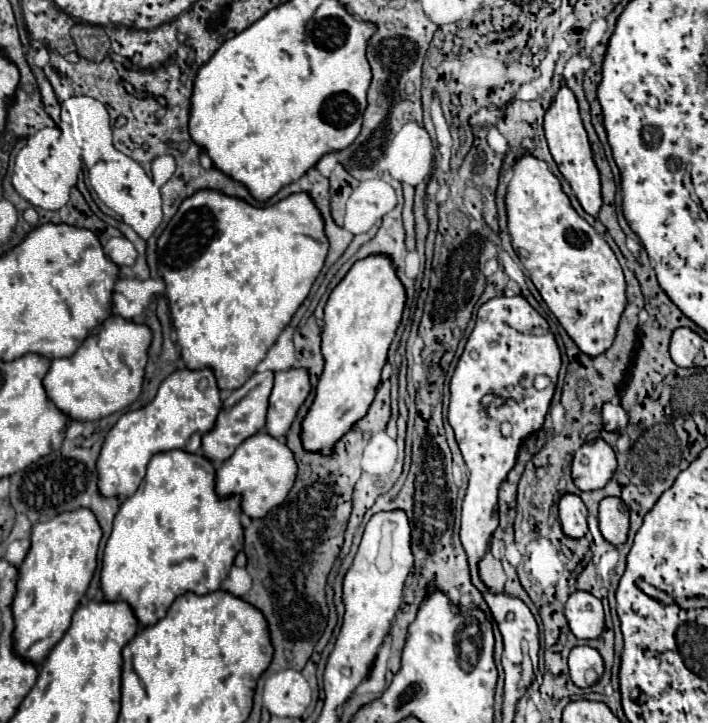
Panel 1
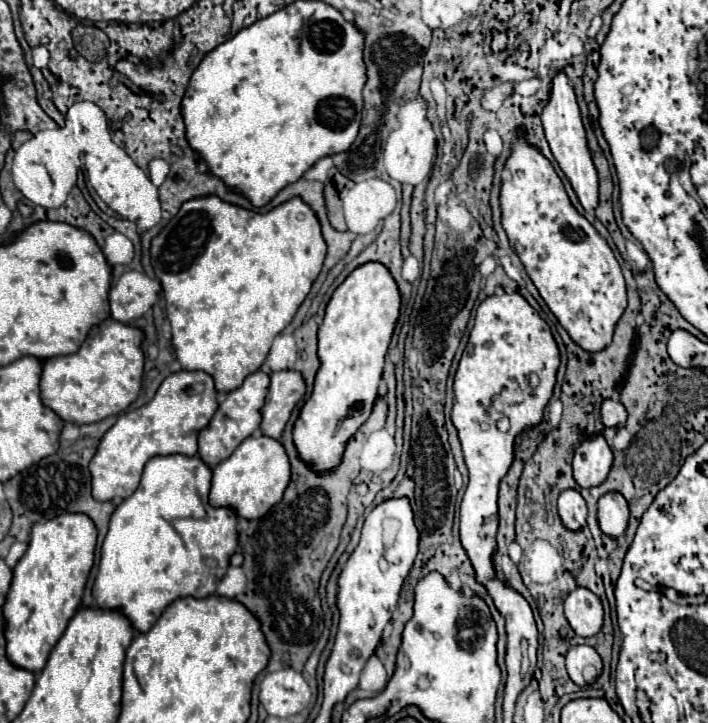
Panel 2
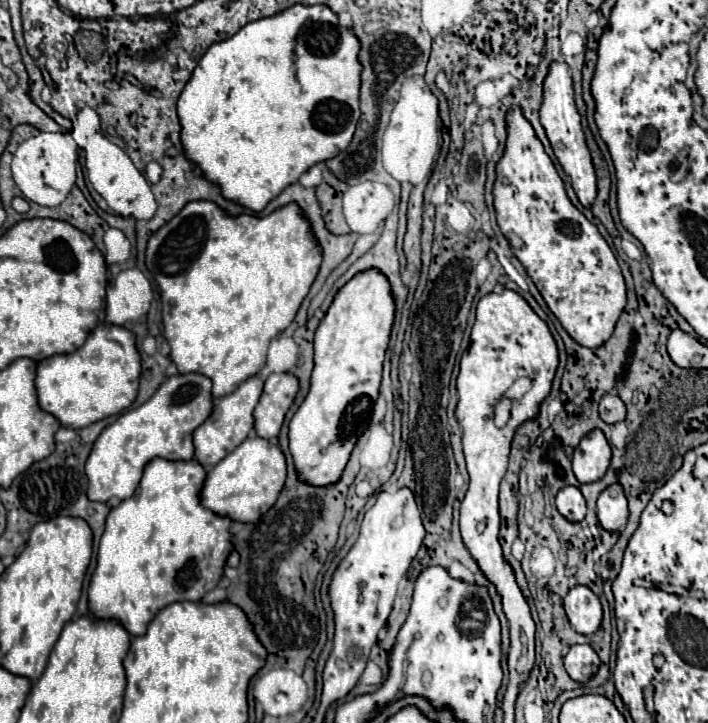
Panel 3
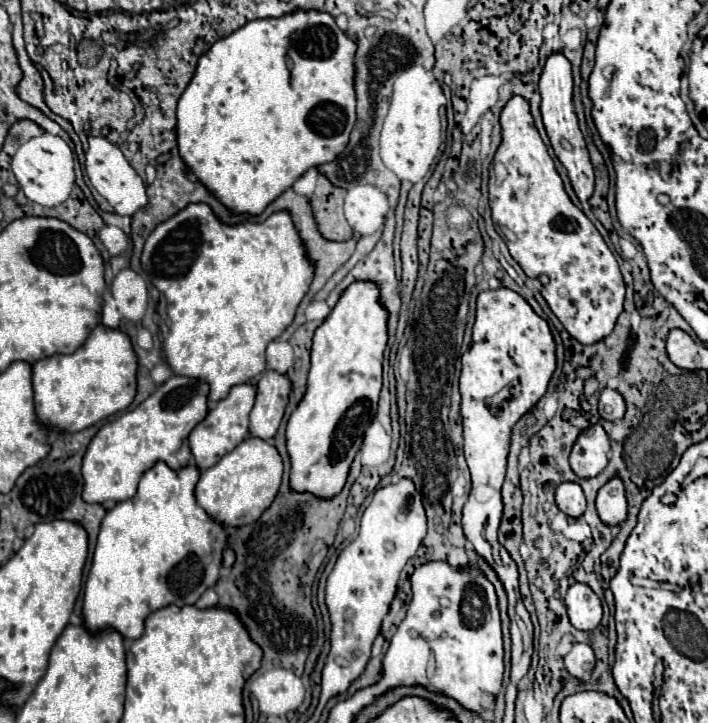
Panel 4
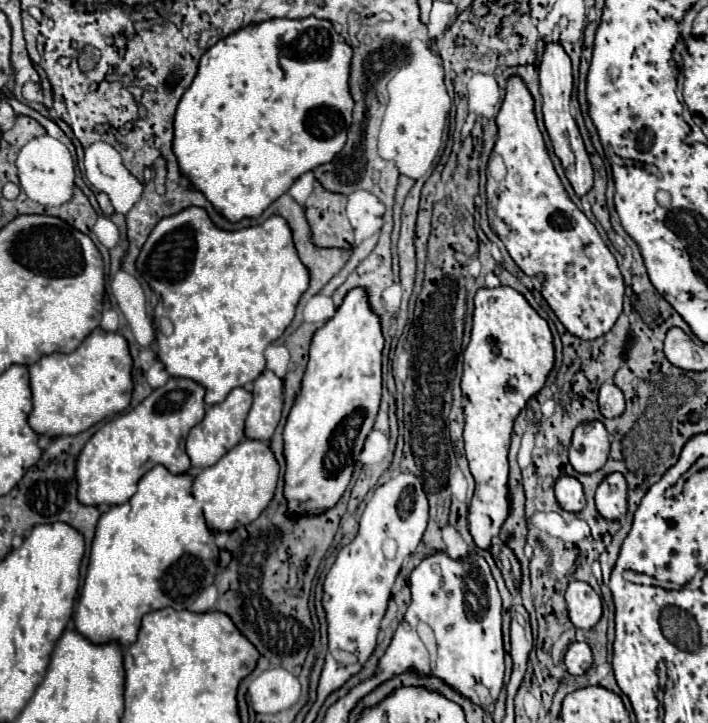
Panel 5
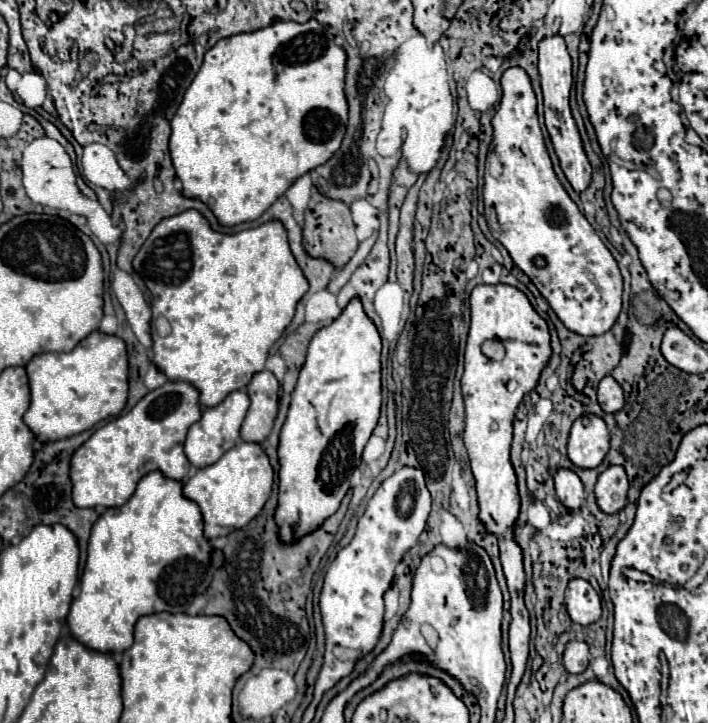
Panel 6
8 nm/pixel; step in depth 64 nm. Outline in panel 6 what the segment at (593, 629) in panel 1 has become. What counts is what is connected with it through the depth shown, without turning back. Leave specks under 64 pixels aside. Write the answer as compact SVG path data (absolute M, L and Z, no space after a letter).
M572 578L566 588L566 608L574 624L590 626L594 624L602 614L600 596L596 590L580 578Z

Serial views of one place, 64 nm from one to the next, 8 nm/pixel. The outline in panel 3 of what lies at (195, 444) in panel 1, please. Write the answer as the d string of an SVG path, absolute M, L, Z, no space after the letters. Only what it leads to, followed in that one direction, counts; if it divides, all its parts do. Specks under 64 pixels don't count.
M174 374L166 378L154 396L142 406L118 416L114 424L102 430L86 462L88 496L96 502L108 502L112 496L130 498L142 478L144 466L152 458L192 460L194 430L206 422L212 404L212 380L204 374Z

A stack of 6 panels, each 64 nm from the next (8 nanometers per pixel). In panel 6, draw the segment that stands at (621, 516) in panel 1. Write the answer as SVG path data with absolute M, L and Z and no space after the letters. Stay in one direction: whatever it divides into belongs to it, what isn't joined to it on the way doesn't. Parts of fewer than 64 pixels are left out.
M610 466L596 482L596 502L604 514L618 514L626 506L628 478L622 466Z

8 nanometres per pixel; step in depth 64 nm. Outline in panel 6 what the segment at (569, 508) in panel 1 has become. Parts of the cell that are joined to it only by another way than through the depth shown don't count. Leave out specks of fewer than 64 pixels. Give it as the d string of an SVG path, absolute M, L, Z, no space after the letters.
M558 470L554 482L556 482L556 496L566 508L578 510L586 502L584 486L572 470Z

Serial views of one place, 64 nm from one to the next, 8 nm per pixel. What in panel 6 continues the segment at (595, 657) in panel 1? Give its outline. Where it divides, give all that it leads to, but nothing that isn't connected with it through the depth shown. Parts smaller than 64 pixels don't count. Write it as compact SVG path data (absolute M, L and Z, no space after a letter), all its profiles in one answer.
M572 640L564 650L564 666L570 674L582 674L590 664L590 650L586 642Z

